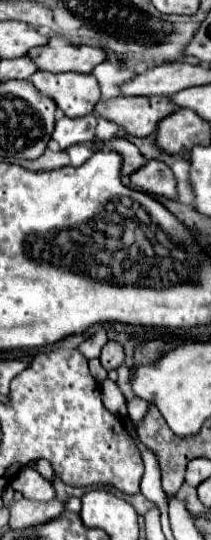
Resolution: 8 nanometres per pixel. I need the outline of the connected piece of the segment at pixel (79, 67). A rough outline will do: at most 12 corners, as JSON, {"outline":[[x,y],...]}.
{"outline":[[61,37],[27,51],[49,73],[91,73],[105,51]]}

